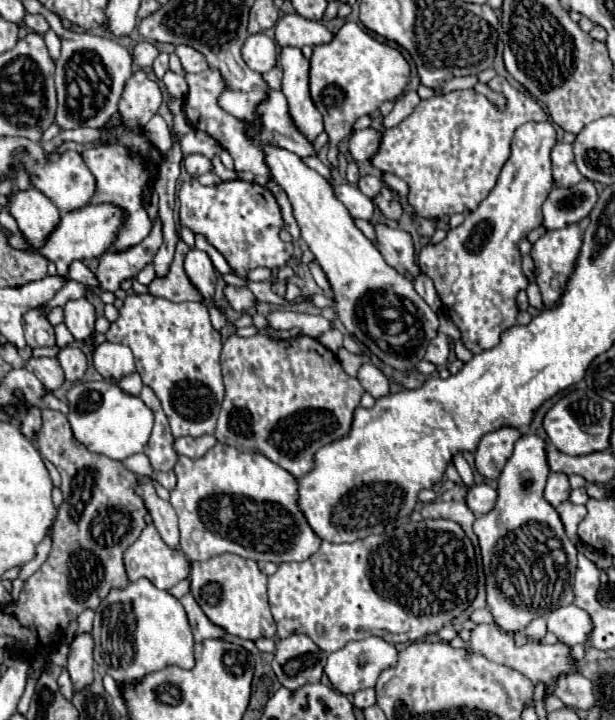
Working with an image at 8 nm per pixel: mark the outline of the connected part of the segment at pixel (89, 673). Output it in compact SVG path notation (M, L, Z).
M89 632L77 634L73 642L69 644L69 656L67 656L67 670L71 674L73 684L79 688L85 688L93 680L93 636Z

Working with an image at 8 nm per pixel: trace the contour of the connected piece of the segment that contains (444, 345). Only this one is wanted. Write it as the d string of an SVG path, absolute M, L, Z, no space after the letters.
M439 332L437 338L431 340L429 344L425 360L433 362L435 366L441 366L441 364L447 364L447 358L449 358L449 338L443 332Z

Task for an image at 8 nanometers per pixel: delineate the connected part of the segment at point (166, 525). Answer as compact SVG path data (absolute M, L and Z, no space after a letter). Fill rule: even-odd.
M139 480L139 488L137 488L139 496L145 500L147 510L153 518L153 524L157 526L163 542L171 548L171 550L179 550L179 526L177 526L177 514L171 508L169 502L161 500L151 484L151 480Z

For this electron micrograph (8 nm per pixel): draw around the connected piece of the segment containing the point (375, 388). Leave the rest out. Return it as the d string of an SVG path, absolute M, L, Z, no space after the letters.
M363 364L359 368L357 380L365 388L365 392L369 392L373 398L379 398L379 396L389 394L389 382L387 382L387 378L373 364Z

